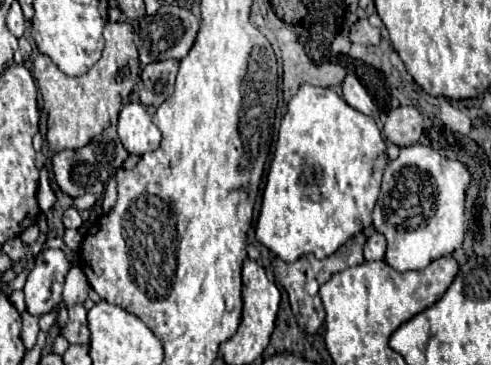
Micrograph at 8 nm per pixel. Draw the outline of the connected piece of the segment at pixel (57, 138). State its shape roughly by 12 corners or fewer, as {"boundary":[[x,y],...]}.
{"boundary":[[109,22],[105,54],[83,76],[47,56],[33,78],[53,152],[107,126],[139,82],[133,28]]}

